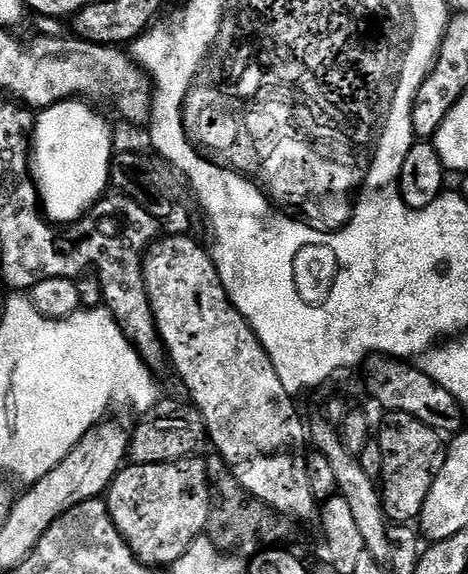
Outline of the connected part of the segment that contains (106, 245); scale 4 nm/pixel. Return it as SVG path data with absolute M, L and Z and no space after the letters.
M105 193L100 200L89 209L82 218L75 223L65 226L63 230L53 225L48 230L48 276L62 277L63 279L79 280L83 271L88 271L92 266L97 265L100 291L103 304L115 317L116 323L122 329L128 340L132 341L133 347L144 362L156 369L166 359L166 352L163 342L158 334L158 328L154 320L154 313L151 308L149 286L144 275L142 261L148 246L160 235L161 220L151 210L147 209L143 202L136 202L128 195L121 193Z

